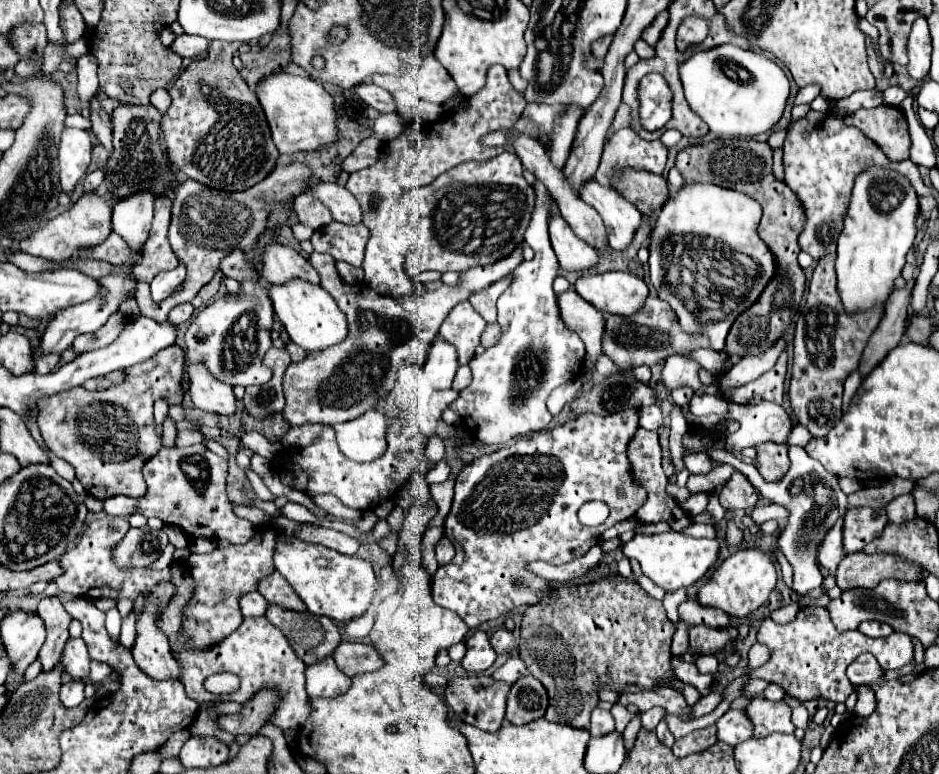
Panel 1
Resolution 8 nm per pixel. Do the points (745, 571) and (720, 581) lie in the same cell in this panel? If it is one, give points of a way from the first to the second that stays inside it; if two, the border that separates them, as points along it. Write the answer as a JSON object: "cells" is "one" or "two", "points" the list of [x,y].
{"cells":"one","points":[[724,577]]}

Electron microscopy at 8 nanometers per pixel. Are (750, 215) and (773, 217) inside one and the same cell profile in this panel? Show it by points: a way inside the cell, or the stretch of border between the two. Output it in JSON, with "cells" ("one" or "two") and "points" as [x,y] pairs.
{"cells":"two","points":[[706,184],[716,184],[723,188],[739,191],[755,199],[762,206],[763,217],[758,225],[757,232],[774,254],[775,272]]}

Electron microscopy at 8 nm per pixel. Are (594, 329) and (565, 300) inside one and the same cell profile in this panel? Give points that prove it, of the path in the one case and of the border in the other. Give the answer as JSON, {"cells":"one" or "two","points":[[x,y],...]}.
{"cells":"one","points":[[581,313]]}

